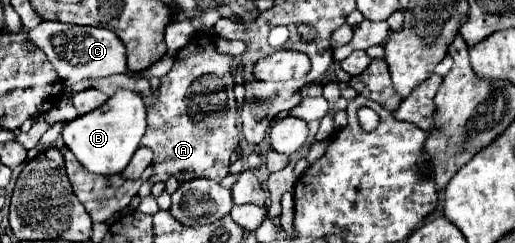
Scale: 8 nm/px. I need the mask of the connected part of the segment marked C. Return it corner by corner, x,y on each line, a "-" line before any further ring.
42,22
28,32
30,40
48,56
60,80
72,86
86,78
102,78
112,74
124,74
126,68
126,48
122,40
106,28
100,26
74,26
62,22

